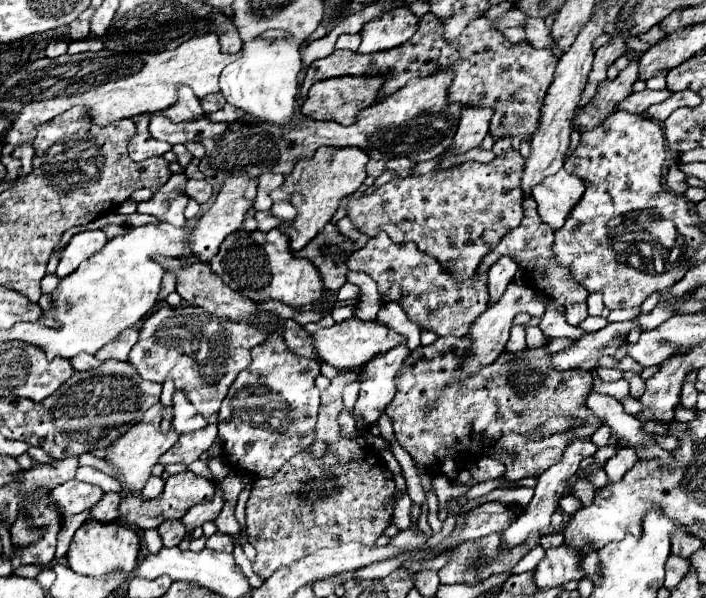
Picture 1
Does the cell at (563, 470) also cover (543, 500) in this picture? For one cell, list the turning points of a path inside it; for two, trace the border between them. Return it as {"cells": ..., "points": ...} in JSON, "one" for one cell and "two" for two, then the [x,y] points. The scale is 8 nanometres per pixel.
{"cells":"one","points":[[554,484]]}

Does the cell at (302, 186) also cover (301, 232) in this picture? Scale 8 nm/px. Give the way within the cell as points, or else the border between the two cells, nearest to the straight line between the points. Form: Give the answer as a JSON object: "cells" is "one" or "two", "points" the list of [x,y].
{"cells":"one","points":[[310,207]]}

